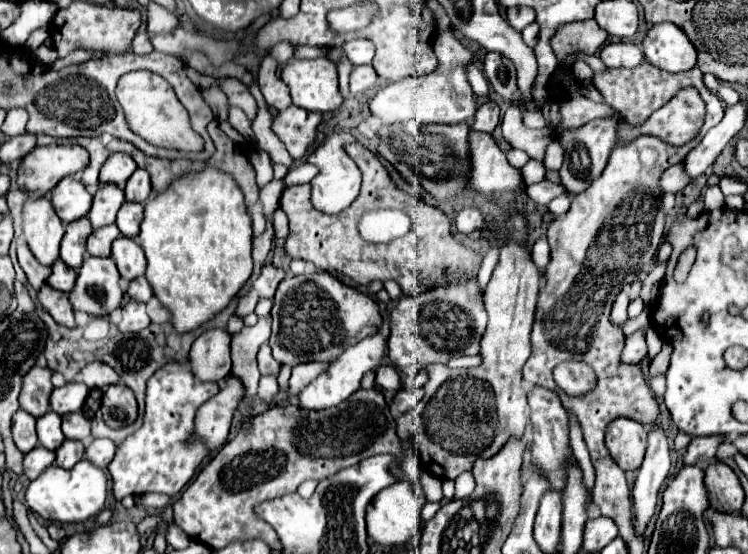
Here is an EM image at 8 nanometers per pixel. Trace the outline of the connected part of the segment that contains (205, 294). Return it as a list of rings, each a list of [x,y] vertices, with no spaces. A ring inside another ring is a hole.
[[[206,166],[202,172],[186,172],[182,178],[170,182],[162,194],[154,194],[146,204],[136,242],[142,246],[148,260],[146,280],[162,306],[172,312],[172,324],[178,332],[190,332],[214,318],[216,312],[228,306],[252,274],[252,218],[244,194],[230,174],[212,166]]]

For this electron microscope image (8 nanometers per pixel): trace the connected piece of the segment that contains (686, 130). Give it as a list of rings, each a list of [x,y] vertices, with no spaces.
[[[686,88],[686,90],[680,90],[670,102],[666,102],[658,112],[654,112],[648,118],[648,122],[642,124],[640,128],[630,128],[622,120],[620,130],[618,130],[618,142],[630,142],[640,134],[654,134],[672,146],[682,146],[682,144],[694,140],[694,136],[698,136],[698,132],[704,126],[704,118],[706,118],[706,102],[702,102],[702,96],[698,96],[698,90]]]

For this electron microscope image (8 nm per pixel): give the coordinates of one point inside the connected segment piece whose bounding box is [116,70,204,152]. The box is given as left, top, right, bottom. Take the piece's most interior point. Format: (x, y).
(153, 110)

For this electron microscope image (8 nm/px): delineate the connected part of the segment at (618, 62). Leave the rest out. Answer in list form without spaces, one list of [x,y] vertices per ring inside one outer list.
[[[618,42],[618,44],[608,44],[600,50],[600,58],[606,66],[612,68],[634,68],[642,62],[642,50],[636,44],[630,42]]]

